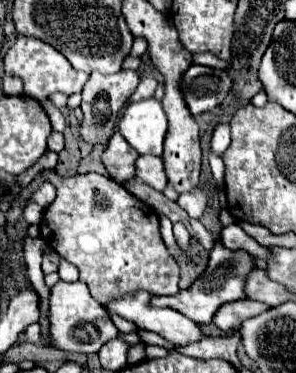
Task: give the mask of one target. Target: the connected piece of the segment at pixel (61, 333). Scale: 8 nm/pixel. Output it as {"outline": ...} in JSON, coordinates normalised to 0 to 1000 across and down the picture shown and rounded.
{"outline":[[[199,751],[166,788],[166,928],[220,944],[314,949],[395,901],[395,879],[368,858],[355,826],[301,788],[280,756],[213,756]]]}

